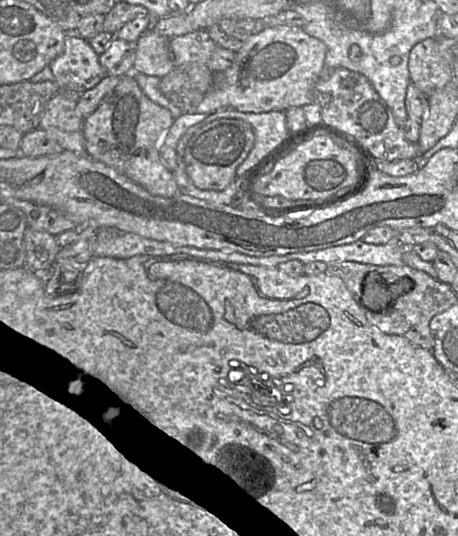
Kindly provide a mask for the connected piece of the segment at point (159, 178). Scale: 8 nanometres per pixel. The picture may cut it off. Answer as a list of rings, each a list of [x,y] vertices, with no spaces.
[[[134,72],[120,78],[114,90],[84,119],[82,130],[85,154],[114,168],[152,195],[173,197],[178,194],[178,185],[173,173],[162,162],[159,142],[175,119],[167,109],[153,103],[142,92],[134,78]]]

